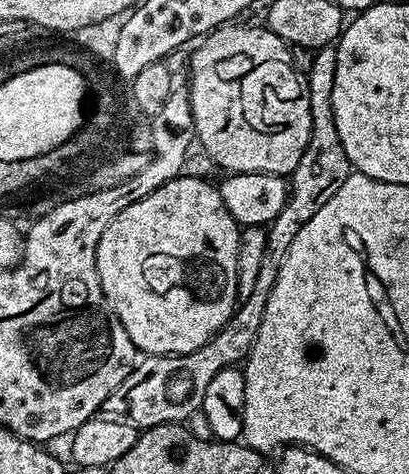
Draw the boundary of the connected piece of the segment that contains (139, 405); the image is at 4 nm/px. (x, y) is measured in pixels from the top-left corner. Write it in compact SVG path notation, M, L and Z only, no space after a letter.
M322 46L314 51L311 55L311 67L305 75L311 113L309 144L305 144L305 152L301 152L301 160L297 160L297 168L289 176L290 194L287 203L266 227L265 253L261 256L253 292L246 294L236 306L235 315L201 348L188 354L144 357L107 397L102 409L104 415L125 421L136 428L166 422L186 423L194 414L200 413L205 392L213 381L213 376L217 376L221 368L239 366L250 354L257 340L257 332L261 332L261 320L265 320L267 297L273 292L273 284L277 284L281 264L285 264L285 256L289 256L293 240L297 240L301 228L305 228L305 224L309 224L309 220L313 220L313 216L317 216L317 212L321 212L321 208L325 208L325 204L333 200L337 188L341 188L341 184L345 184L345 180L353 172L351 161L337 132L337 120L333 116L333 80L336 76L335 46Z

